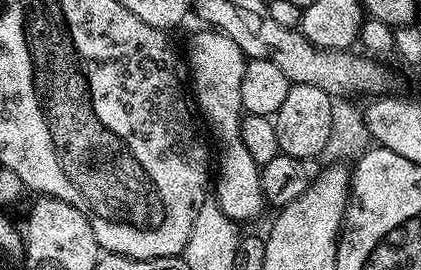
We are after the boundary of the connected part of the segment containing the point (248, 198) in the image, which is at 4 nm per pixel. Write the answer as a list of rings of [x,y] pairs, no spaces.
[[[204,31],[195,33],[189,40],[187,76],[191,81],[191,96],[195,101],[196,111],[203,120],[205,118],[209,123],[214,138],[221,143],[221,153],[218,156],[216,153],[215,156],[215,203],[223,210],[223,214],[227,214],[227,218],[231,218],[235,222],[253,220],[264,208],[267,208],[267,201],[261,189],[260,167],[251,158],[247,146],[243,146],[241,137],[241,117],[243,115],[241,91],[243,90],[243,70],[247,63],[247,57],[241,53],[239,46],[235,46],[235,42],[231,42],[231,38],[227,38],[227,34],[219,31]]]

